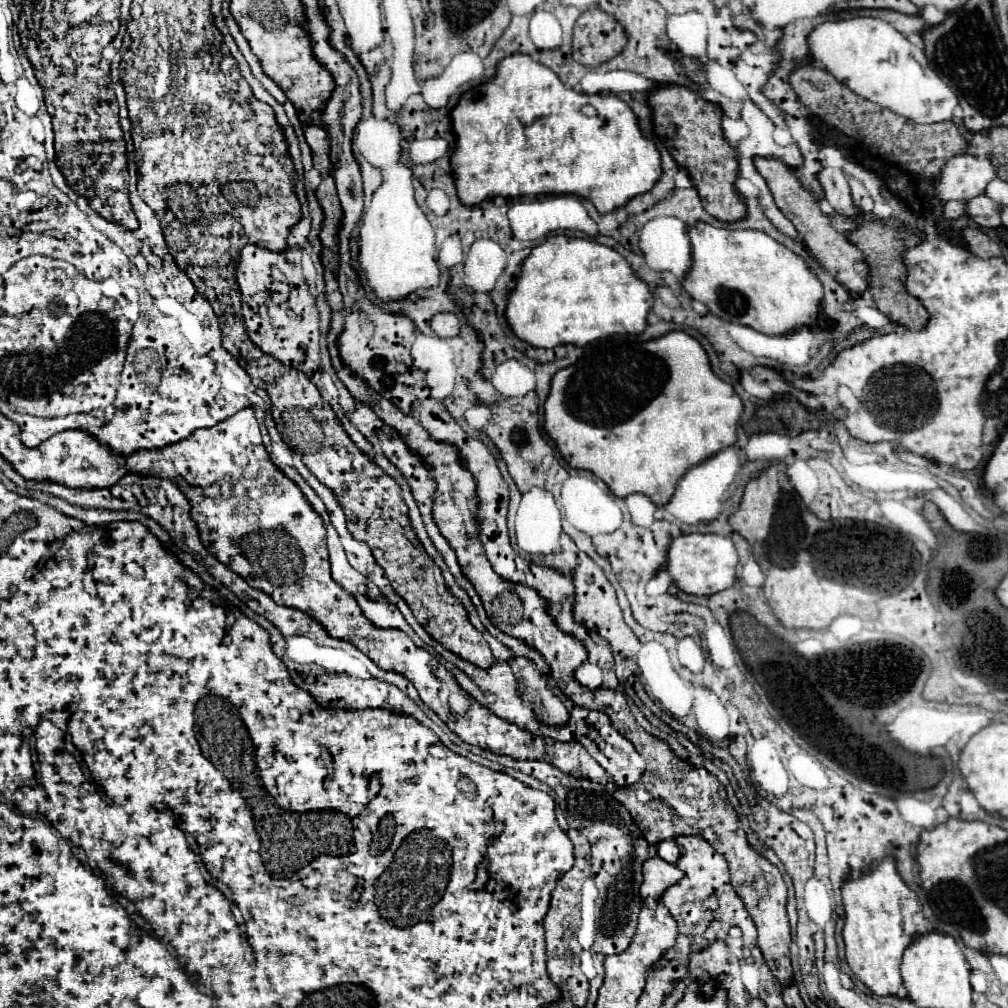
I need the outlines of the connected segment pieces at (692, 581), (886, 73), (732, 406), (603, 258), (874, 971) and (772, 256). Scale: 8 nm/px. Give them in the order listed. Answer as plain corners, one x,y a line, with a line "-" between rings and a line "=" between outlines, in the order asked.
681,534
669,546
665,568
675,586
685,594
711,596
735,582
735,566
737,550
729,538
717,534
=
849,18
823,22
809,34
809,52
813,54
813,60
823,64
825,70
833,74
841,84
849,86
849,90
883,108
893,110
895,114
901,114
919,124
945,122
953,118
953,108
957,106
955,92
929,68
929,62
921,48
911,44
903,34
899,34
881,18
=
669,332
661,338
655,340
647,340
647,342
629,342
629,340
617,340
617,338
605,338
599,342
593,342
587,352
579,358
579,362
559,370
553,380
551,380
551,392
545,400
545,432
549,434
549,438
557,444
561,456
567,460
567,464
571,468
579,468
579,470
589,470
593,472
597,478
601,478
609,490
619,496
625,498
629,494
645,494
649,496
657,506
665,506
669,502
669,498
675,492
675,484
677,480
695,464
703,462
705,458
729,448
735,444
737,440
737,420
743,412
743,404
741,398
733,392
733,386
723,382
721,378
717,378
709,366
709,358
705,354
705,350
701,348
701,344
691,338
685,332
=
555,234
555,236
549,236
543,244
535,246
531,250
531,254
525,258
525,262
521,264
521,274
517,278
517,284
513,288
513,292
509,294
509,302
507,302
507,308
505,308
505,318
507,318
507,324
511,326
511,330
515,332
515,336
523,342
527,342
529,346
535,346
535,348
555,348
555,346
561,346
561,344
573,344
573,346
585,346
593,340
599,340
599,338
605,338
605,336
613,336
613,334
641,334
643,328
647,326
647,312
651,310
653,306
653,296
647,288
647,284
643,280
639,280
631,266
627,264
627,260
615,252
613,248
607,248
595,240
585,240
585,238
569,238
569,236
563,236
563,234
=
889,856
857,880
845,880
843,906
843,940
851,970
873,994
895,996
903,984
899,974
903,952
913,944
913,938
929,934
917,894
905,886
895,870
895,860
=
697,222
693,228
689,228
689,240
691,240
691,268
687,276
681,280
685,292
693,298
703,302
711,314
749,326
763,334
787,334
799,326
809,326
819,316
819,302
823,298
823,286
817,280
817,276
809,270
809,266
795,256
791,250
787,250
783,244
769,238
765,232
757,230
719,230
711,224

